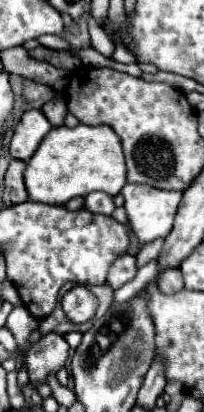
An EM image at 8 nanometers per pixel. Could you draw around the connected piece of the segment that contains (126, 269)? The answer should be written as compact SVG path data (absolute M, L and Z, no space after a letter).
M121 255L117 257L117 261L113 261L113 265L109 267L109 273L107 273L107 283L113 287L113 289L119 289L123 287L127 281L131 281L137 273L137 265L135 265L135 257L131 255Z

